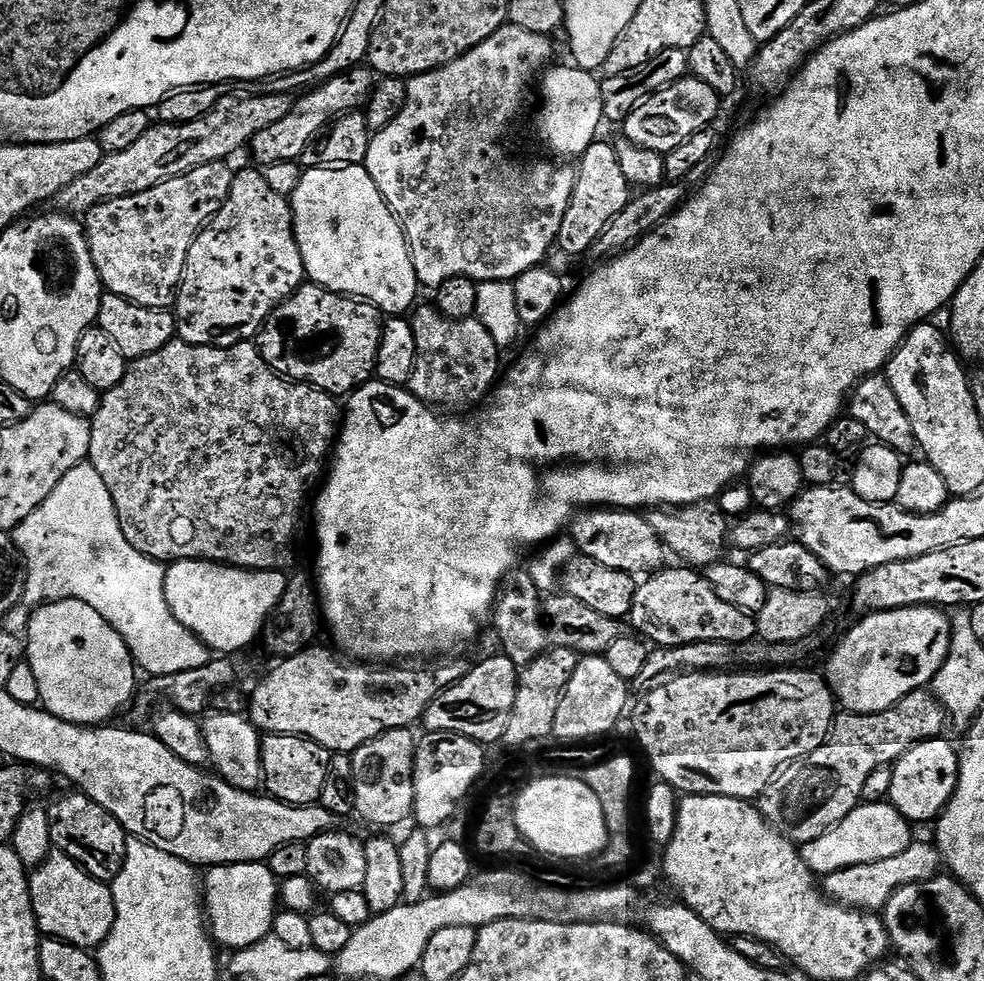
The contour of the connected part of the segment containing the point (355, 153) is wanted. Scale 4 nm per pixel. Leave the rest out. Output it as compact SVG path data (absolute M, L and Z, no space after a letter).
M385 76L377 79L375 88L372 89L370 98L366 105L368 122L365 113L350 112L347 116L341 116L334 120L331 126L317 140L301 154L299 165L303 169L320 167L344 167L346 165L363 164L369 150L369 142L372 137L372 130L379 130L390 126L398 114L402 114L402 106L406 106L407 83L403 79L394 76Z

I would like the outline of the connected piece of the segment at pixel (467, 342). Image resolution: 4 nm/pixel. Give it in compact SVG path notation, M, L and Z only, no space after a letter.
M431 303L422 304L410 316L416 357L406 385L408 391L413 392L423 404L440 410L464 410L460 408L467 404L479 405L493 391L501 375L501 349L496 347L494 338L490 338L480 320L451 320Z

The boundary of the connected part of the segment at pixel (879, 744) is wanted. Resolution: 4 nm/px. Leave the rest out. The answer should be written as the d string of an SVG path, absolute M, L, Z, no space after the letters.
M921 690L912 692L909 696L903 696L894 706L890 706L881 712L875 712L869 716L855 714L840 714L833 719L832 727L824 741L813 752L805 756L791 760L783 764L766 782L766 786L758 797L758 807L764 821L778 834L782 834L787 840L797 846L803 846L822 838L824 832L828 832L846 814L850 814L861 803L864 795L864 783L866 778L875 770L896 763L905 748L919 744L922 740L930 740L941 735L944 728L946 712L937 703L937 699L931 691Z

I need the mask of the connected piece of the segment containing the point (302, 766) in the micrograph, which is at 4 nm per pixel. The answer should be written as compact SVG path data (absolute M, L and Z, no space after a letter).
M265 735L260 746L263 787L267 795L284 804L315 805L321 799L329 776L329 761L330 753L305 736Z

